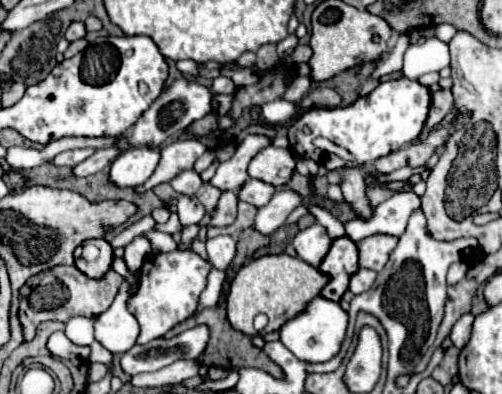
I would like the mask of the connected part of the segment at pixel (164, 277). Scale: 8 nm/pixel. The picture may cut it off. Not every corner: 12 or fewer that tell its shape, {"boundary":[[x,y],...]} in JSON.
{"boundary":[[188,250],[142,264],[138,344],[194,316],[212,264]]}

